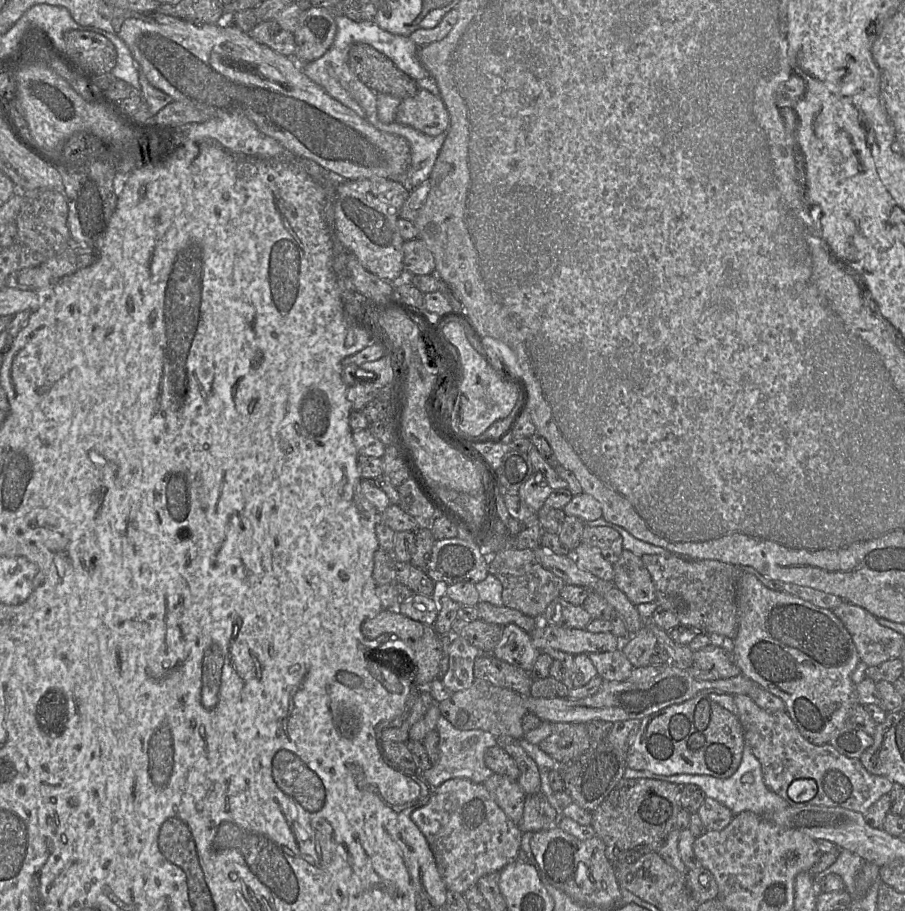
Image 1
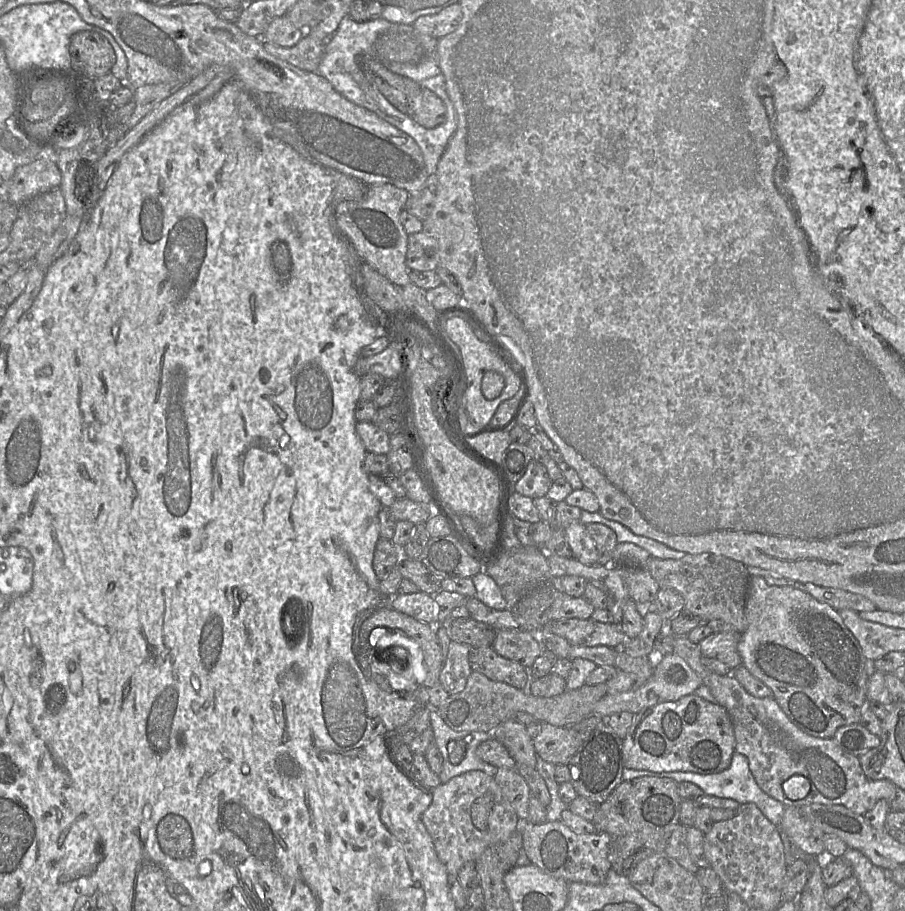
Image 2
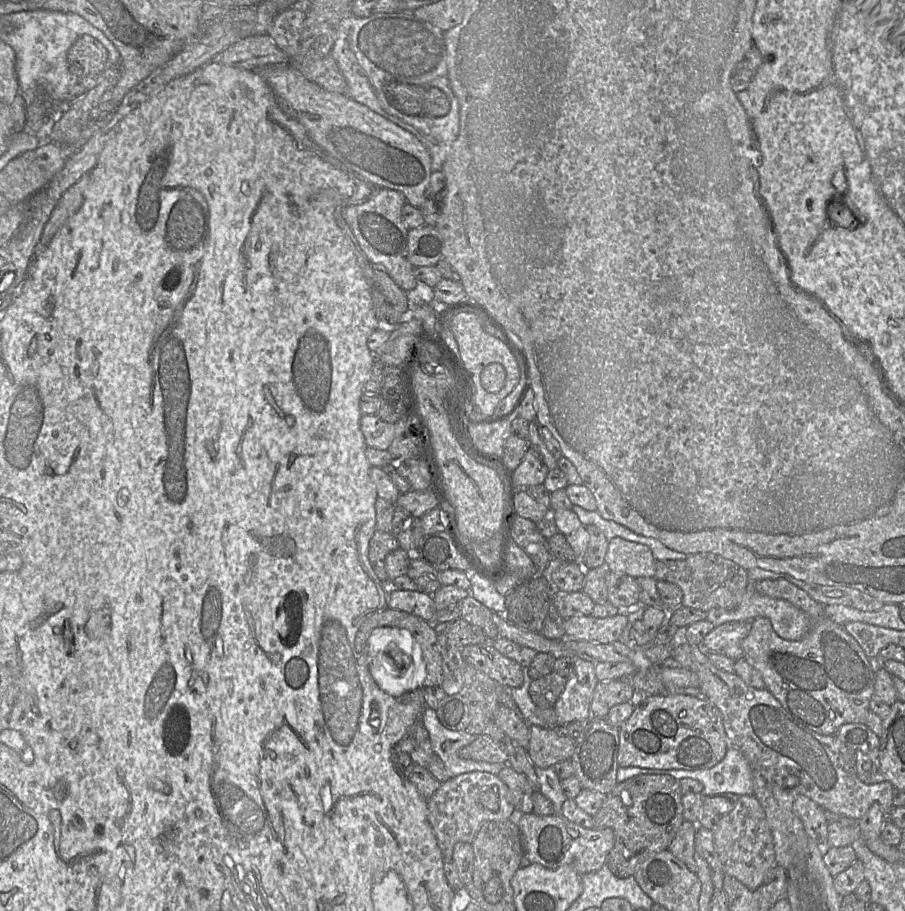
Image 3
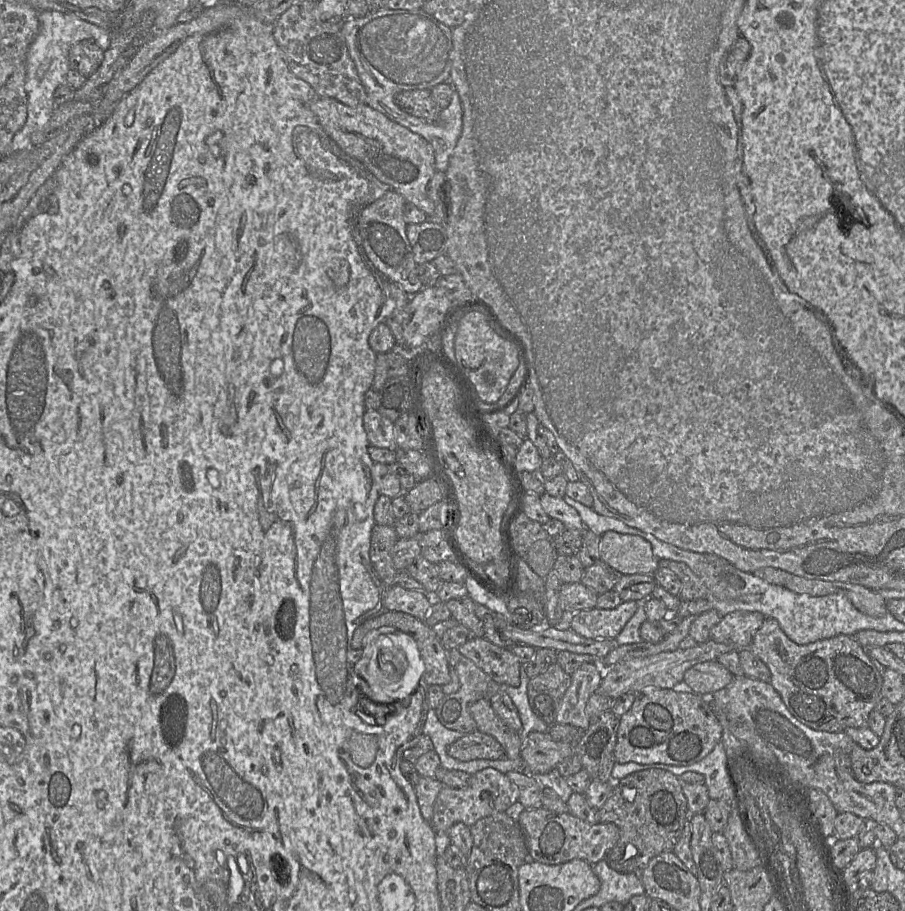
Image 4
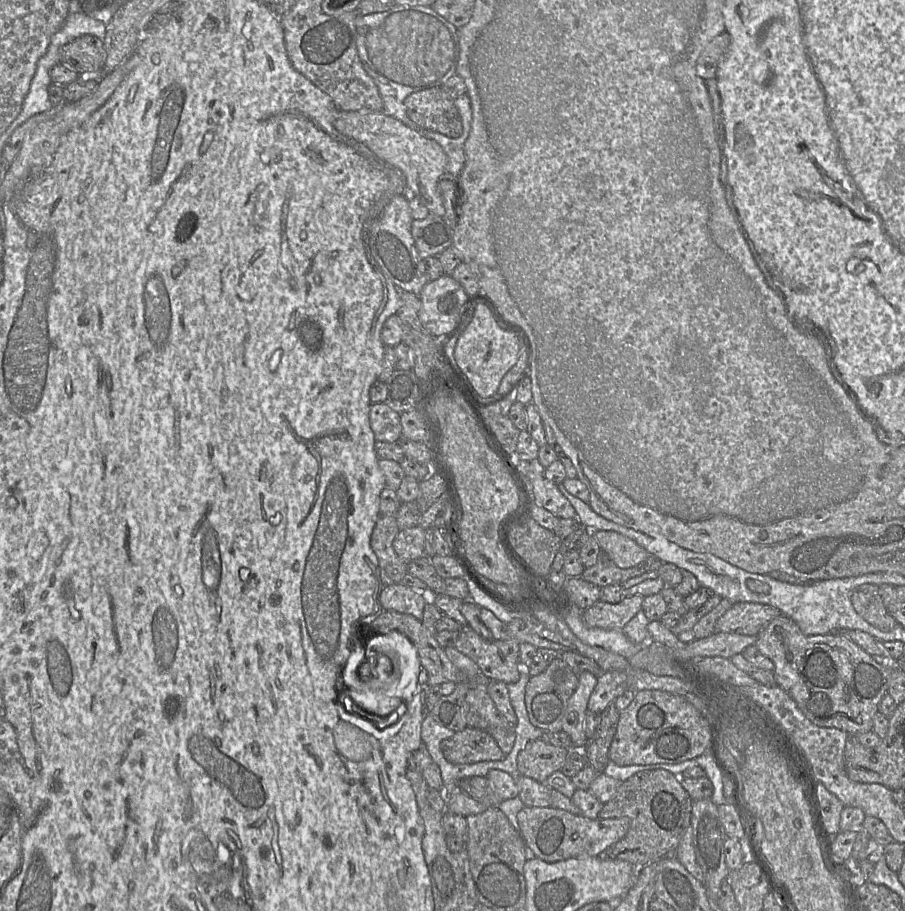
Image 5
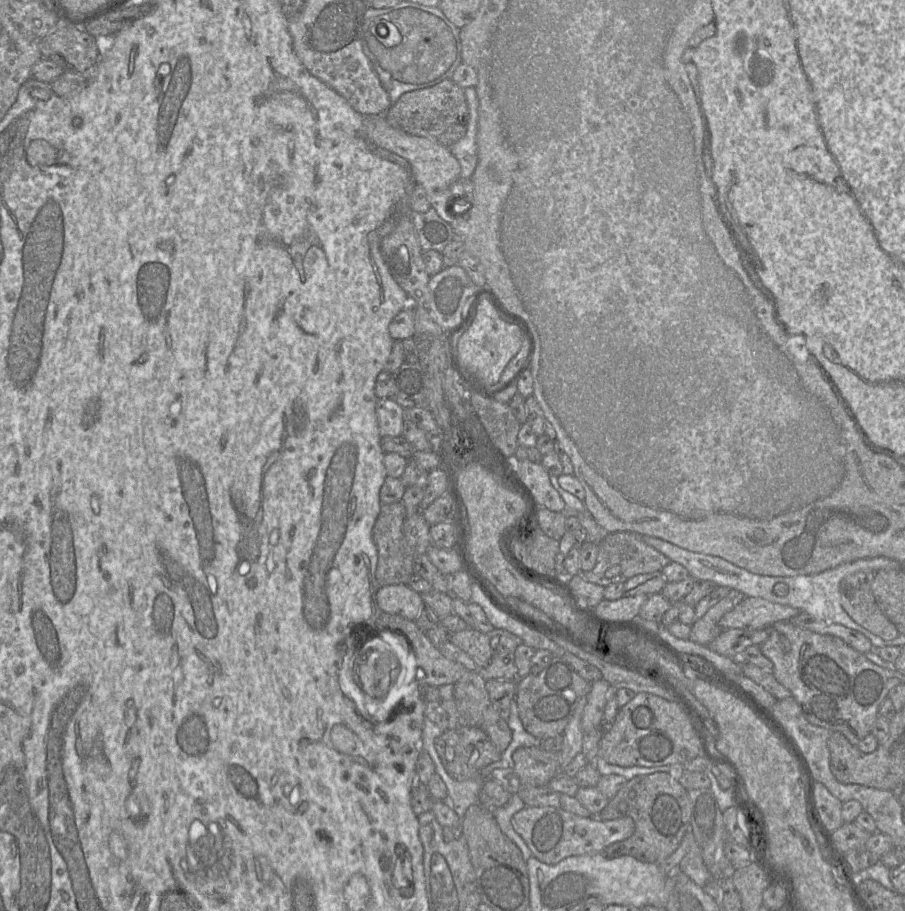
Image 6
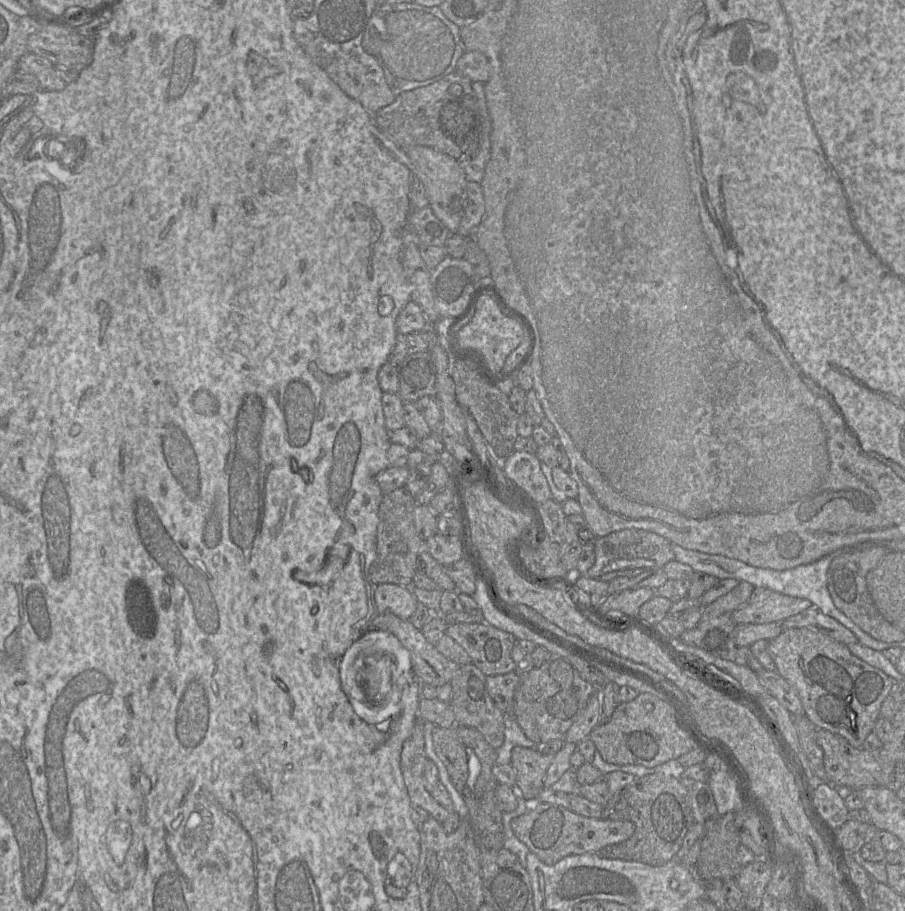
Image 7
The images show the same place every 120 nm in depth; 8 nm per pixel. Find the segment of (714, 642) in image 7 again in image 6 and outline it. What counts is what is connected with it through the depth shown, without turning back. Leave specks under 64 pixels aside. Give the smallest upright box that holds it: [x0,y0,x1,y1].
[689,589,745,646]

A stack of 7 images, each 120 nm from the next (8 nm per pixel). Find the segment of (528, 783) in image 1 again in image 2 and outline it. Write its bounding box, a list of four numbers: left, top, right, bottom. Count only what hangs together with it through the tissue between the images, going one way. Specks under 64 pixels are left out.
[492,719,536,767]

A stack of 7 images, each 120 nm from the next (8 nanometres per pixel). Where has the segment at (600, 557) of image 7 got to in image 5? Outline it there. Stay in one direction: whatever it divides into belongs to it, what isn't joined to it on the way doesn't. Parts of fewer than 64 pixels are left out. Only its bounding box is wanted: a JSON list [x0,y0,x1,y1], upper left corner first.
[581,553,662,587]

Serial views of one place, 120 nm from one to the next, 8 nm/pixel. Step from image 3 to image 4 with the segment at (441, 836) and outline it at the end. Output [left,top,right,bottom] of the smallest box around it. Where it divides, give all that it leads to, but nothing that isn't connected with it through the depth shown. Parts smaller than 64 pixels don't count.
[431,768,519,832]

